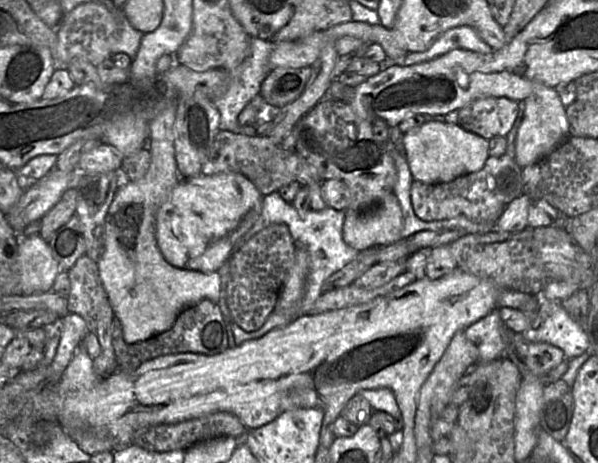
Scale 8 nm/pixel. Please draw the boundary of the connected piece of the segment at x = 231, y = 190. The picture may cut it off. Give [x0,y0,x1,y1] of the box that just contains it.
[156,173,262,272]

